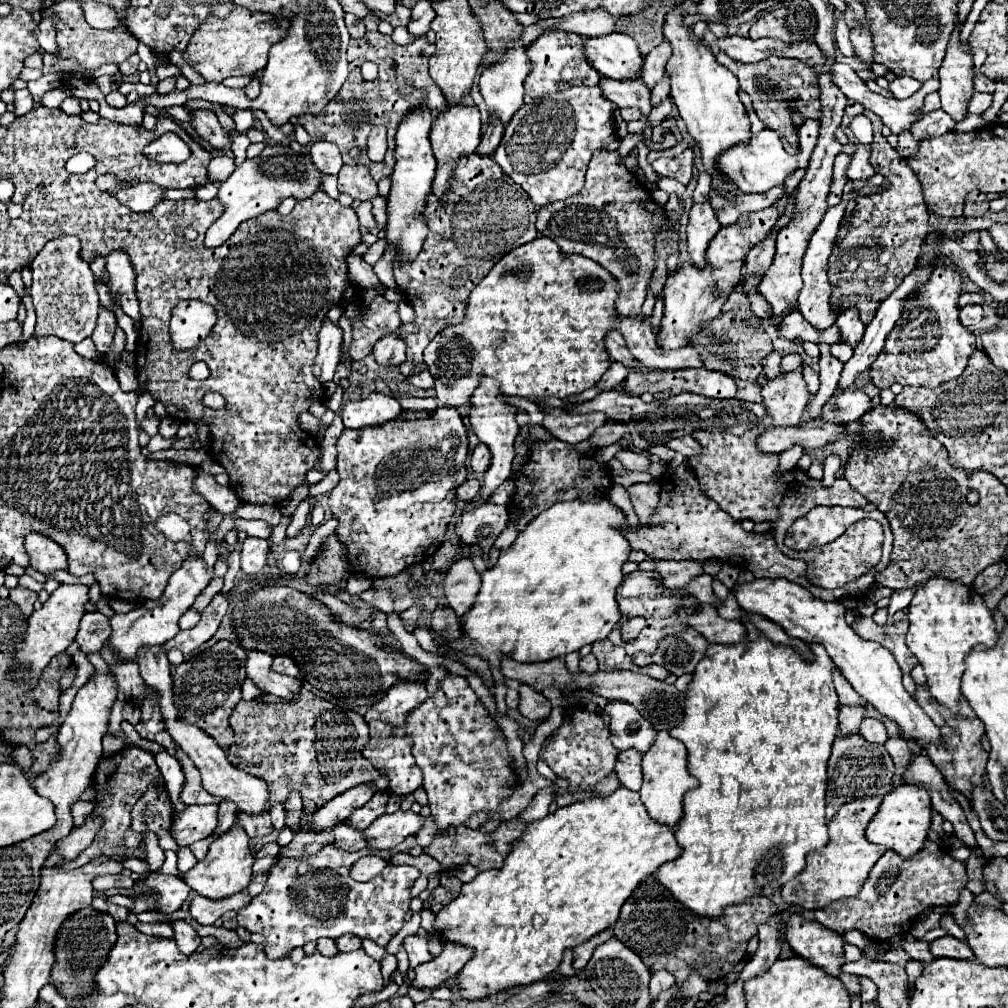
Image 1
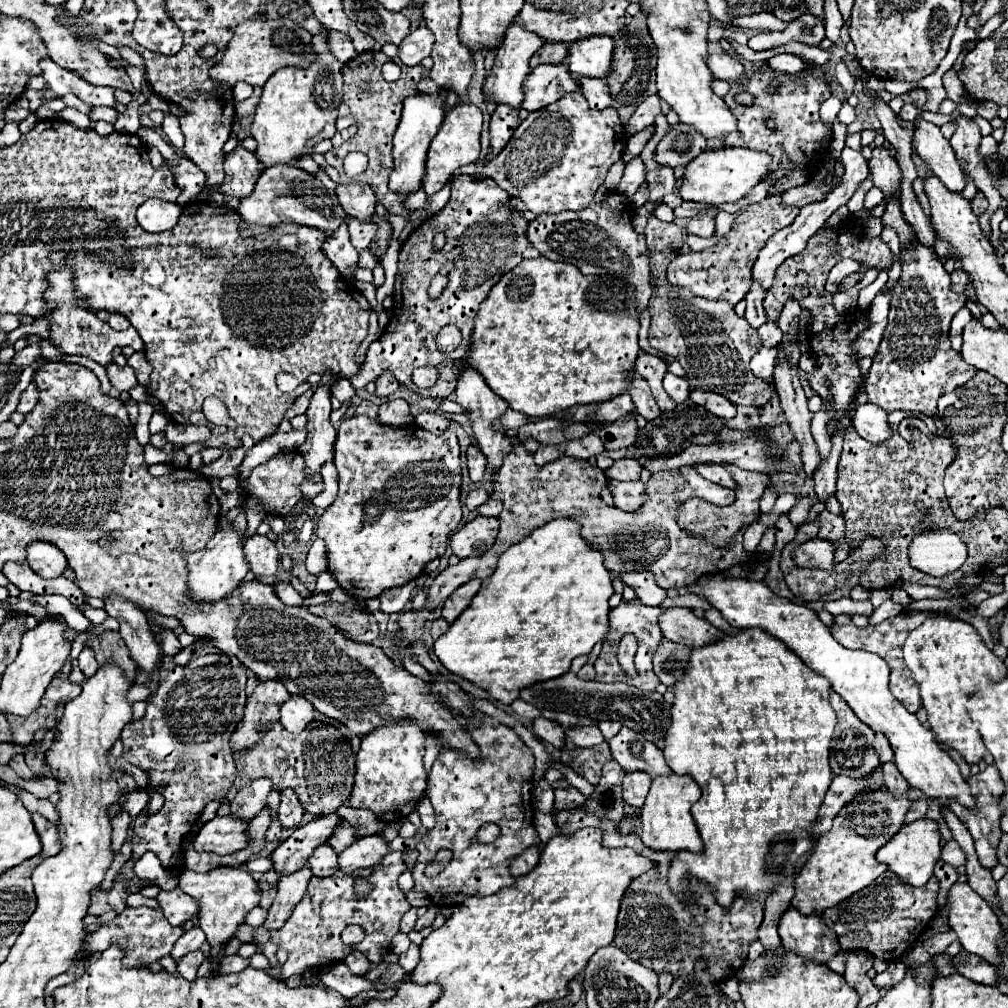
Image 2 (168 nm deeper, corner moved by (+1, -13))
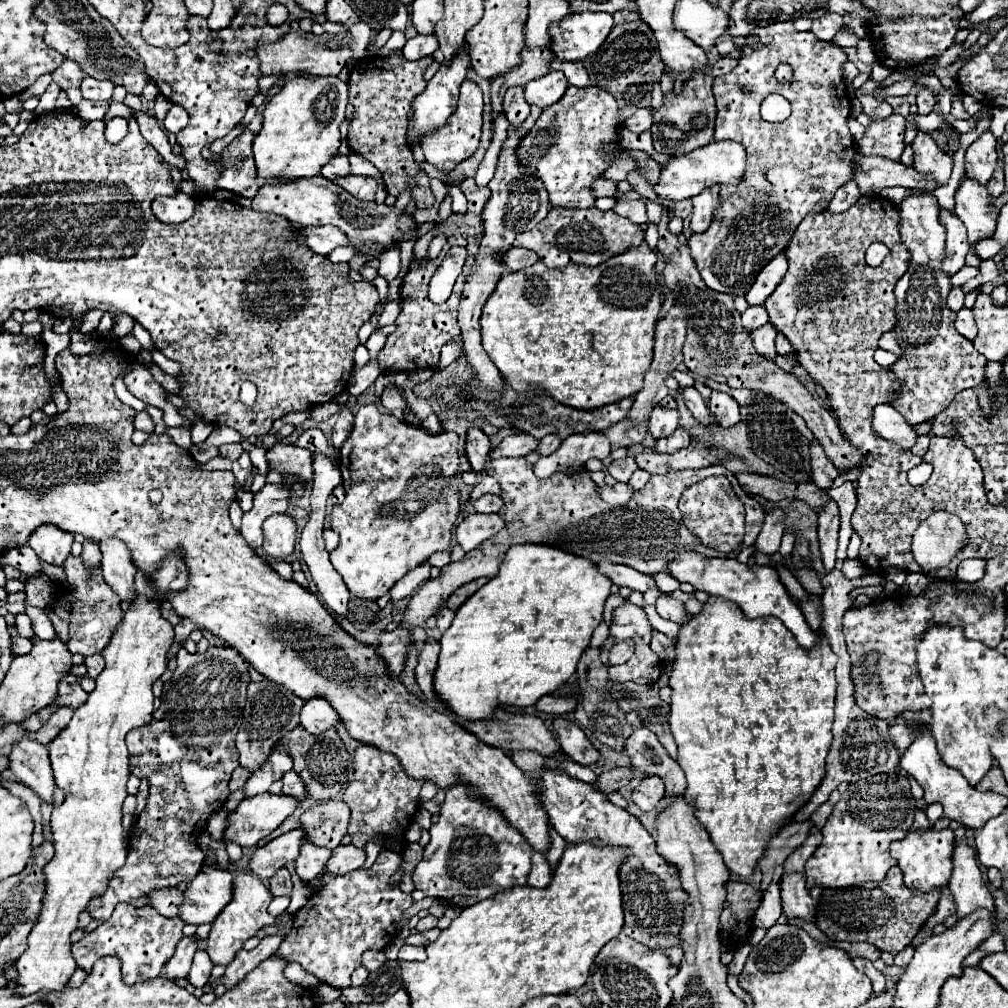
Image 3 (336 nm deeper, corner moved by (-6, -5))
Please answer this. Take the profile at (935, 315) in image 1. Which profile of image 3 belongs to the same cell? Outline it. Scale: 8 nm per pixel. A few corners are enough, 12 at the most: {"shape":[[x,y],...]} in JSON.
{"shape":[[937,199],[899,205],[911,263],[895,287],[911,425],[985,379],[987,359],[955,331],[941,269]]}

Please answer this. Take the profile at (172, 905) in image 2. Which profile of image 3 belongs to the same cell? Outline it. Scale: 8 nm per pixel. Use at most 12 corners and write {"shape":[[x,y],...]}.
{"shape":[[203,867],[181,919],[213,923],[233,899],[229,871]]}

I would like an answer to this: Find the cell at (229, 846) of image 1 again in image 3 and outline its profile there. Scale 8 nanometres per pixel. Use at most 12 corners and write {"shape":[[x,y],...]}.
{"shape":[[253,873],[235,877],[231,905],[213,921],[207,953],[229,965],[249,937],[293,921],[267,913],[273,895]]}

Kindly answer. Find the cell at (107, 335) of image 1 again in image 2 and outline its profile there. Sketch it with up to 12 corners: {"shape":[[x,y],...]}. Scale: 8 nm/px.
{"shape":[[108,363],[112,387],[130,391],[138,383],[130,365]]}

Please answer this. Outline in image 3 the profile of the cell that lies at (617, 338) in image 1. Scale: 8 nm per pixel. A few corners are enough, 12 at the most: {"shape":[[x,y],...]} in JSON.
{"shape":[[655,405],[649,417],[653,439],[669,437],[677,429],[679,411]]}

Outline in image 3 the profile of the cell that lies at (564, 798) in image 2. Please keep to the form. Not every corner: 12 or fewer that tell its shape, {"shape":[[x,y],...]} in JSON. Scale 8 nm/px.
{"shape":[[617,767],[593,787],[611,793],[633,779],[633,769]]}

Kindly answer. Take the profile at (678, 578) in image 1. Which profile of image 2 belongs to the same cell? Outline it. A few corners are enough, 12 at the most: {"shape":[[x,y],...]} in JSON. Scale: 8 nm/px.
{"shape":[[648,571],[622,573],[644,605],[660,605],[668,595]]}

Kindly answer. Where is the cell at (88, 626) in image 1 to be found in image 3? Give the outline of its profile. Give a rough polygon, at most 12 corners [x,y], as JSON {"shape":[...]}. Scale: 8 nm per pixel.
{"shape":[[101,655],[85,657],[87,675],[97,679],[105,661]]}

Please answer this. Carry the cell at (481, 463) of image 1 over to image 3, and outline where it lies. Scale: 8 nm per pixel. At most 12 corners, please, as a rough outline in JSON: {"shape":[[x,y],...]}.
{"shape":[[469,427],[465,455],[475,473],[483,469],[491,451],[489,437]]}

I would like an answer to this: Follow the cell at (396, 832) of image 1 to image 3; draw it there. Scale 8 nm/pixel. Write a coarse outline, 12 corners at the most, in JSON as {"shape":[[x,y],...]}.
{"shape":[[353,845],[331,851],[323,873],[345,875],[361,869],[365,851]]}

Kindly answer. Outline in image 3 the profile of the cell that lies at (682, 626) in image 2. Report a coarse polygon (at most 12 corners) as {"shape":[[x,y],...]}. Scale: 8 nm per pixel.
{"shape":[[667,593],[657,599],[655,607],[663,619],[683,625],[691,617],[683,603]]}

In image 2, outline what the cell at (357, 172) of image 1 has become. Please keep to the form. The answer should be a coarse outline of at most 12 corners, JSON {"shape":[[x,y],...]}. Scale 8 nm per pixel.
{"shape":[[338,185],[342,209],[356,219],[374,215],[376,197],[370,185]]}

